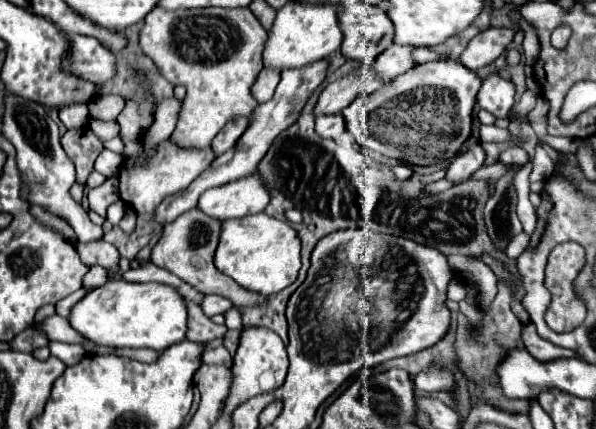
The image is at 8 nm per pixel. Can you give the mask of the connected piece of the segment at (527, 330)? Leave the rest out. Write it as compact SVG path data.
M526 324L522 328L522 340L526 344L526 350L542 360L542 362L548 362L548 360L556 360L556 358L572 358L576 356L572 350L564 350L564 348L558 348L550 342L546 342L544 338L540 338L536 332L534 332L534 324Z

